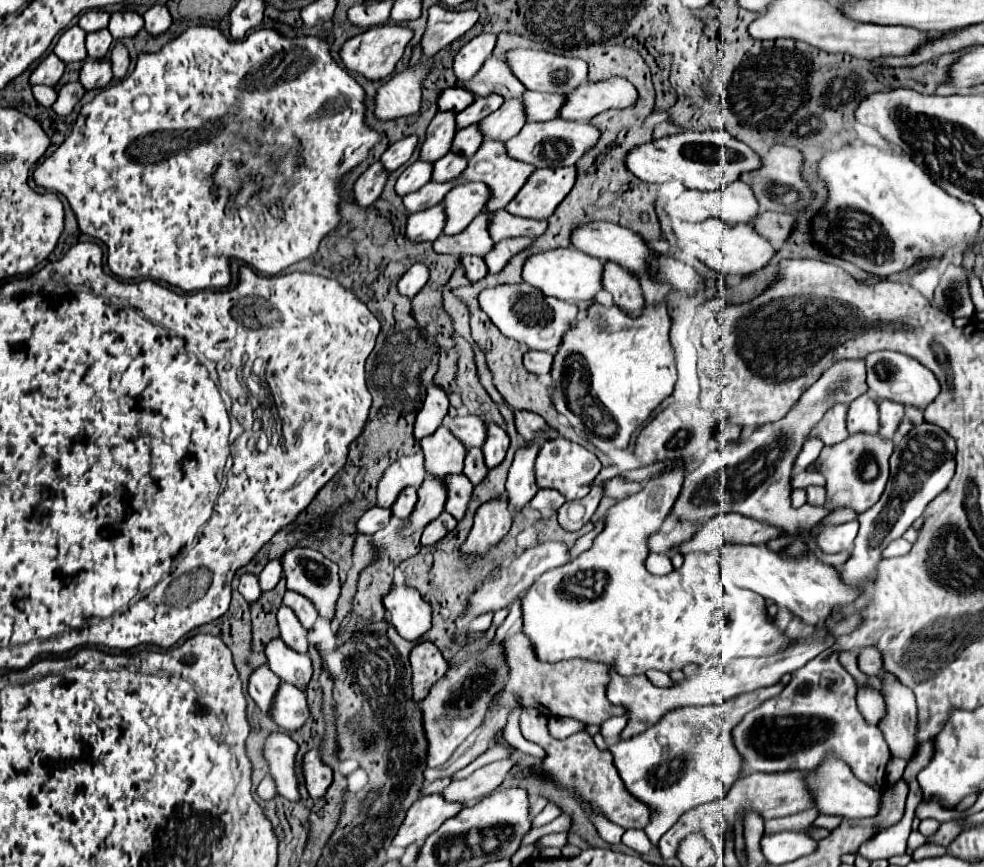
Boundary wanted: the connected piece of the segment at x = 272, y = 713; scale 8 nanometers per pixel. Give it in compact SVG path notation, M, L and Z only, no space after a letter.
M279 683L273 705L269 709L269 717L285 731L299 729L309 717L305 693L289 683Z

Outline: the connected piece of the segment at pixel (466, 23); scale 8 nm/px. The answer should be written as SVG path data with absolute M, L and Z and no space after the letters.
M441 5L429 9L427 27L421 39L423 55L437 55L443 47L465 35L479 19L477 11L453 11Z

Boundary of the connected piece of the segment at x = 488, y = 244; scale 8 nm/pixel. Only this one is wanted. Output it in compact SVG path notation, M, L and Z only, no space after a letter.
M481 213L459 235L453 235L453 237L441 235L439 239L433 241L435 253L481 255L483 257L493 247L493 241L491 241L491 237L487 233L487 223L489 223L487 213Z

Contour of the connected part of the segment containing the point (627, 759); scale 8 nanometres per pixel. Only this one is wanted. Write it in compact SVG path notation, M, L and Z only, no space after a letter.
M745 693L721 705L677 707L665 713L661 721L645 733L627 741L621 739L609 747L627 791L655 809L655 817L651 817L651 823L645 827L653 845L657 845L661 835L679 819L681 811L723 799L729 793L743 769L741 757L731 741L731 729L764 698L766 693L759 697L757 693Z

